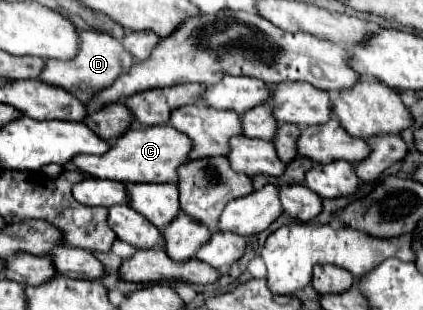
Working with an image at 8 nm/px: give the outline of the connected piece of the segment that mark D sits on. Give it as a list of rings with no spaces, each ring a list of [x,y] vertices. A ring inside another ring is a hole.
[[[79,29],[79,51],[77,57],[69,61],[57,61],[57,59],[45,59],[43,71],[39,73],[39,81],[63,87],[65,91],[77,95],[85,103],[95,91],[101,91],[103,87],[111,85],[123,71],[129,71],[133,59],[131,55],[123,49],[121,41],[107,33],[99,33],[93,29]]]

